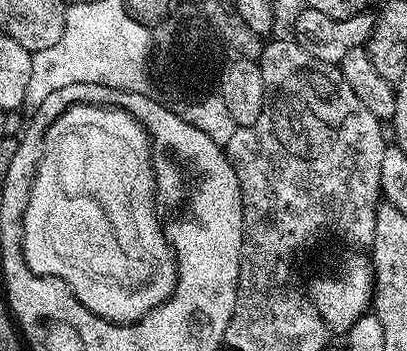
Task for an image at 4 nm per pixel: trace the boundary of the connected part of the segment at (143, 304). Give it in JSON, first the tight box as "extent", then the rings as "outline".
{"extent":[23,106,177,324],"outline":[[[74,106],[65,111],[60,118],[49,128],[43,145],[43,159],[35,177],[35,183],[29,196],[29,208],[25,212],[23,221],[23,251],[29,268],[35,274],[47,274],[50,278],[60,278],[63,283],[71,287],[75,299],[85,308],[89,308],[97,316],[110,322],[126,324],[138,322],[144,318],[154,306],[159,306],[165,299],[170,298],[171,291],[175,289],[175,276],[177,267],[175,255],[167,243],[167,235],[163,233],[161,214],[157,209],[155,197],[155,170],[151,166],[151,144],[147,134],[139,125],[137,119],[129,116],[123,110],[105,106]]]}

